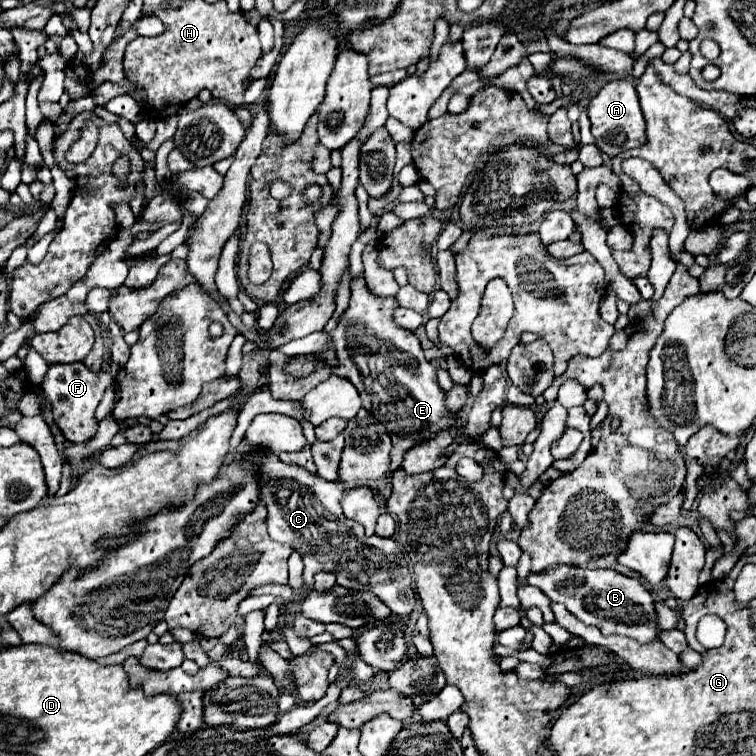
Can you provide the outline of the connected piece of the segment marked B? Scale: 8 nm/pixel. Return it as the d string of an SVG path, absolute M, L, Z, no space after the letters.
M553 564L545 568L545 572L537 572L537 588L545 590L545 594L553 602L565 604L565 608L577 616L581 622L599 626L599 630L607 634L623 634L635 638L637 642L651 642L657 638L657 618L655 618L655 602L645 586L637 578L623 576L609 568L585 570L569 564Z

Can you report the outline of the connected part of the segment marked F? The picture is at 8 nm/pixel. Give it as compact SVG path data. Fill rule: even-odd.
M83 362L73 364L51 364L49 372L41 386L45 386L45 394L51 402L61 402L55 407L53 416L57 426L61 428L65 440L71 444L81 444L95 436L97 432L97 420L95 420L95 408L105 392L115 382L113 374L109 372L91 372Z

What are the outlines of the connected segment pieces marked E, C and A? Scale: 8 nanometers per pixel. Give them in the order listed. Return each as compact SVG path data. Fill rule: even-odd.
M363 276L351 278L349 288L351 288L349 306L341 314L337 328L329 332L329 338L335 344L337 358L339 358L339 368L341 370L343 368L347 368L347 370L357 368L357 380L359 382L353 382L353 386L357 388L357 392L363 400L363 408L367 412L371 412L377 420L381 420L381 424L385 424L385 428L391 436L393 448L391 448L391 454L389 454L389 458L391 458L391 468L389 470L395 472L399 468L405 452L411 446L415 446L419 442L425 442L425 440L431 440L441 430L447 430L447 428L455 426L457 418L455 418L455 414L449 414L447 408L445 408L445 392L437 384L437 372L435 372L433 364L427 362L425 356L423 356L419 338L411 330L405 330L405 328L401 328L399 324L393 322L393 310L399 306L397 298L381 298L381 296L371 294Z
M267 452L259 460L259 480L261 480L261 500L267 504L269 518L269 536L277 542L289 544L295 548L305 562L305 584L313 582L315 572L335 572L337 584L373 592L393 610L397 616L407 616L413 612L415 594L397 594L393 590L395 576L393 568L389 568L389 548L401 548L393 538L379 538L379 536L365 536L361 524L349 520L341 512L341 498L345 488L341 482L327 482L321 476L311 474L299 466L283 464L277 454ZM367 558L367 562L365 562ZM377 558L379 562L375 562Z
M627 78L609 82L595 98L591 98L587 106L587 114L591 120L591 132L595 136L595 144L601 152L605 152L609 158L617 156L625 150L639 148L645 144L645 118L639 108L639 98L635 92L635 84Z

